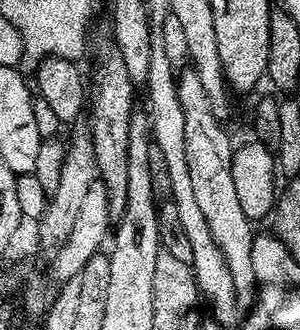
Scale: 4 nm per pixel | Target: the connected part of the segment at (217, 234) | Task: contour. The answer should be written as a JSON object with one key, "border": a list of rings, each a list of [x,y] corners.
{"border":[[[192,67],[180,70],[176,78],[177,96],[182,104],[184,118],[183,140],[186,148],[187,167],[191,175],[192,190],[196,202],[210,227],[211,235],[222,252],[225,266],[229,268],[231,283],[235,289],[238,306],[254,304],[259,286],[255,279],[255,267],[251,259],[251,247],[255,236],[254,222],[243,213],[235,193],[234,180],[231,177],[234,143],[229,142],[227,134],[221,130],[222,118],[215,115],[207,91],[203,91],[203,82]]]}

